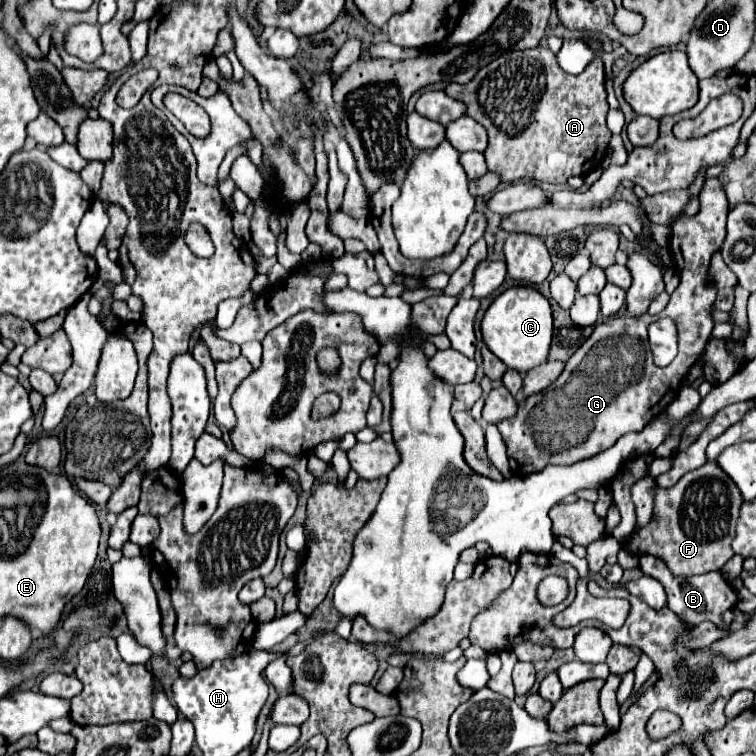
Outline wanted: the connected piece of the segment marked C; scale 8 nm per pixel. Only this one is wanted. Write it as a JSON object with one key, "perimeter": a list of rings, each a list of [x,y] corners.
{"perimeter":[[[528,285],[510,287],[490,303],[490,307],[482,317],[480,331],[484,343],[500,361],[506,363],[510,369],[518,369],[518,373],[524,375],[526,371],[538,367],[542,361],[548,359],[550,341],[552,341],[550,303],[534,287]]]}

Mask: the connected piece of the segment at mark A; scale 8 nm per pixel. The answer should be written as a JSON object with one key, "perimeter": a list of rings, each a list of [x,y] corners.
{"perimeter":[[[538,45],[534,49],[506,53],[482,67],[466,85],[450,83],[444,91],[454,99],[462,99],[462,103],[466,103],[466,115],[486,129],[486,165],[490,171],[498,171],[504,183],[566,183],[568,177],[584,177],[602,165],[602,157],[606,155],[606,145],[610,143],[612,133],[606,127],[608,103],[604,89],[604,63],[600,59],[594,59],[580,75],[568,75],[558,67],[554,53],[548,47]]]}

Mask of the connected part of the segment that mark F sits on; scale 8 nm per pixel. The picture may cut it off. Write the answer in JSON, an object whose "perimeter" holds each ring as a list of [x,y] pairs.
{"perimeter":[[[708,461],[706,465],[686,473],[674,487],[658,489],[650,523],[636,529],[626,541],[622,541],[622,549],[634,557],[652,555],[664,561],[666,567],[680,577],[720,571],[734,555],[730,543],[742,501],[744,499],[734,481],[730,481],[714,461]]]}

